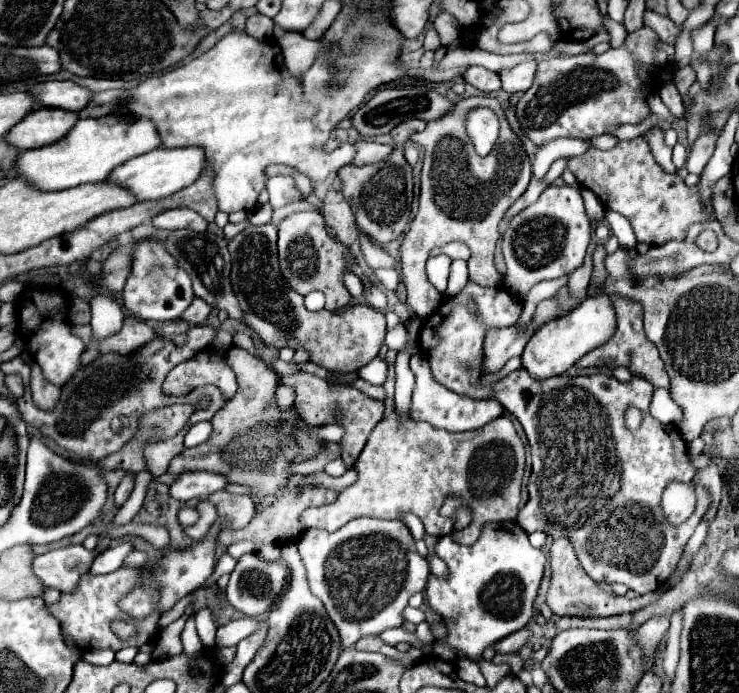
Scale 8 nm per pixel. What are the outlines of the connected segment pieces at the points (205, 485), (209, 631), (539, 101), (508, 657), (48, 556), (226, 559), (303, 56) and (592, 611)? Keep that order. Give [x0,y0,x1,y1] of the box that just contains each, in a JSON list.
[[169,470,227,502],[194,608,217,647],[515,26,657,146],[493,654,525,672],[33,546,97,594],[203,552,237,588],[275,30,323,78],[545,538,659,616]]

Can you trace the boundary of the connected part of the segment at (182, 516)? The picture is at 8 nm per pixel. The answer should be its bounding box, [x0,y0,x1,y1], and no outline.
[179,508,199,526]

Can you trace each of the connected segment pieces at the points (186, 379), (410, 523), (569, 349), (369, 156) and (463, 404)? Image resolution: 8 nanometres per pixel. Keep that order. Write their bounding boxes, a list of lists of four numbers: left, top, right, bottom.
[[163,350,237,402],[401,514,425,540],[521,296,615,380],[351,140,391,166],[411,352,503,432]]

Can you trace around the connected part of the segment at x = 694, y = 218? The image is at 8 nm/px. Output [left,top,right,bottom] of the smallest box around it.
[567,136,713,246]

